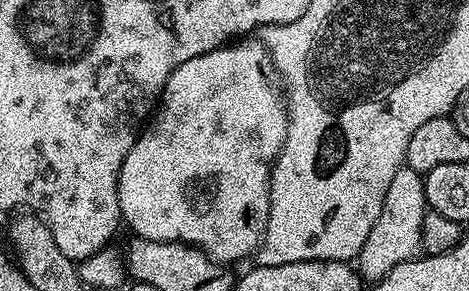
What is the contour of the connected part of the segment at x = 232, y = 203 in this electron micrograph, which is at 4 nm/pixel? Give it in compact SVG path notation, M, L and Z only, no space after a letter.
M243 39L238 43L222 45L220 49L209 51L205 55L197 55L193 59L181 63L163 88L163 96L150 118L149 124L140 132L133 143L129 155L125 155L125 163L121 163L119 172L119 206L121 221L132 230L134 236L143 237L146 241L180 241L182 245L194 245L202 253L207 253L214 261L232 263L256 252L263 233L267 230L267 216L271 202L271 166L279 160L279 153L287 138L287 106L280 86L271 82L272 74L268 69L269 54L260 40Z

